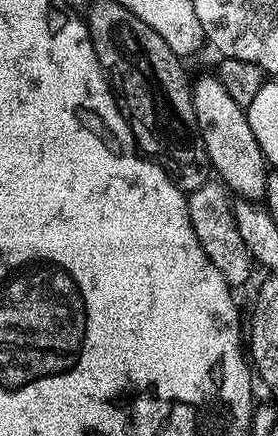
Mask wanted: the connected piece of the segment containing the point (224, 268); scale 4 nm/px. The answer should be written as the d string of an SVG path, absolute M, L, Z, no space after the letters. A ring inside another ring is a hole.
M207 180L200 188L189 191L186 203L192 228L196 232L196 240L200 240L200 248L204 248L208 260L212 260L216 268L220 268L224 280L231 288L244 285L249 280L250 273L256 270L256 263L250 257L250 249L246 247L244 236L240 236L230 191L221 181Z

